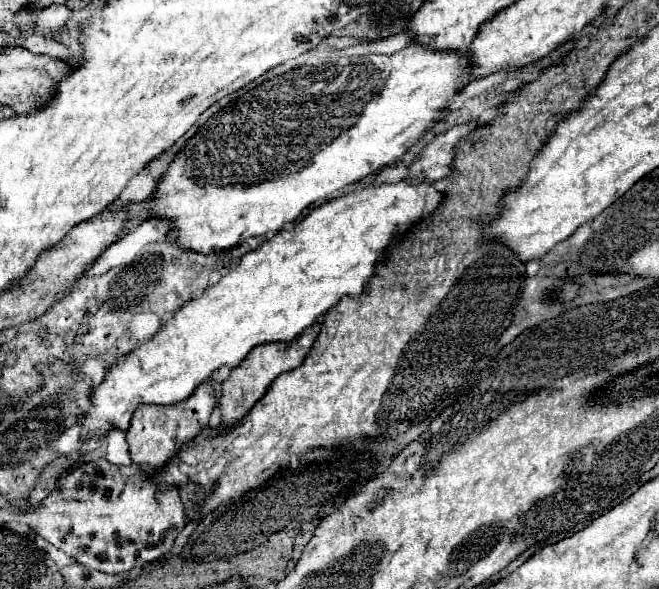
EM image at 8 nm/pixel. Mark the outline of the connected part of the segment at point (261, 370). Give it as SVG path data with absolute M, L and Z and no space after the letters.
M319 324L307 328L307 332L299 334L295 340L291 340L291 344L261 344L259 348L251 350L245 360L241 360L239 366L235 366L227 378L227 382L221 384L221 398L219 398L219 408L221 408L221 416L223 416L223 422L221 422L221 428L233 428L259 400L261 396L269 390L271 382L283 374L283 372L289 372L293 368L297 368L301 364L301 360L307 356L311 344L315 342L317 334L319 334Z

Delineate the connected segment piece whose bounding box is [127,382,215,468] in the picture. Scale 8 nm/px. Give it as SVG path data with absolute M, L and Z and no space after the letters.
M211 382L201 384L193 394L191 400L183 400L183 404L175 406L149 406L143 404L135 410L135 416L131 418L131 428L127 430L127 444L131 452L131 460L145 468L163 468L167 460L177 456L183 444L193 442L203 428L209 424L209 416L215 408L215 392L211 388Z

